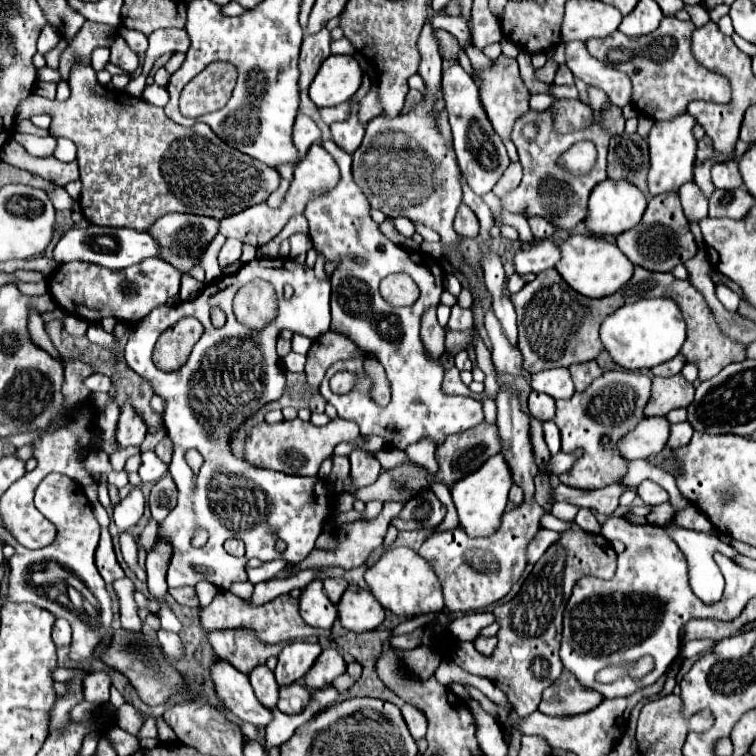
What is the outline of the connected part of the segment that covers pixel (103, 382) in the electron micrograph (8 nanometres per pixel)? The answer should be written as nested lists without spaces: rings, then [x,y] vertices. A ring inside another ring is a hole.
[[[95,373],[95,383],[97,383],[97,385],[89,385],[89,389],[91,389],[93,393],[95,393],[95,391],[109,393],[109,391],[111,391],[111,385],[113,385],[111,377],[107,377],[107,375],[101,375],[101,373]]]

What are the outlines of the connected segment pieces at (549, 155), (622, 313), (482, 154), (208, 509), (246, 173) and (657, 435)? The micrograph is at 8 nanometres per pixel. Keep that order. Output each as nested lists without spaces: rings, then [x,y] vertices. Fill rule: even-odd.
[[[587,87],[587,95],[589,95],[589,107],[593,111],[593,121],[591,121],[589,127],[585,127],[581,131],[569,131],[569,133],[555,131],[551,107],[545,109],[545,111],[529,109],[527,115],[523,115],[515,121],[515,127],[511,131],[511,139],[517,147],[519,161],[523,165],[523,179],[521,179],[517,189],[509,191],[501,199],[501,205],[503,205],[505,211],[519,213],[525,219],[531,219],[531,217],[539,215],[539,217],[547,219],[551,225],[555,225],[557,231],[573,231],[581,221],[585,221],[587,203],[589,203],[589,195],[591,195],[593,187],[607,179],[607,151],[609,151],[609,139],[611,139],[611,135],[601,127],[601,119],[599,119],[601,113],[605,111],[607,103],[609,103],[607,95],[597,87]],[[529,121],[539,123],[539,135],[533,143],[525,141],[521,137],[521,127]],[[585,139],[593,141],[595,147],[597,147],[595,167],[591,171],[587,171],[587,175],[567,175],[567,171],[563,171],[563,167],[559,167],[559,155],[563,155],[563,151],[567,151],[567,147],[573,147],[575,143],[585,141]]]
[[[653,297],[623,305],[609,315],[601,325],[601,339],[617,365],[629,371],[639,371],[671,361],[685,343],[685,331],[687,325],[679,305],[667,297]]]
[[[453,65],[451,69],[443,71],[443,99],[445,99],[445,109],[449,115],[449,123],[453,129],[453,141],[455,141],[455,153],[457,153],[457,163],[467,179],[467,185],[475,191],[475,195],[483,197],[489,193],[499,177],[505,173],[509,167],[509,155],[491,127],[491,121],[487,119],[487,113],[483,111],[483,105],[479,103],[479,87],[475,81],[463,71],[461,65]]]
[[[253,259],[237,273],[219,277],[215,283],[205,285],[197,299],[157,307],[133,329],[125,347],[127,365],[151,385],[155,395],[165,401],[163,423],[175,447],[169,473],[179,489],[179,503],[163,519],[163,523],[159,523],[157,533],[157,539],[163,539],[173,547],[167,569],[169,587],[195,587],[199,581],[209,581],[219,589],[229,589],[231,583],[247,580],[245,563],[251,557],[263,561],[283,557],[289,565],[295,565],[303,561],[315,547],[315,539],[321,533],[321,523],[333,511],[333,503],[331,497],[327,497],[323,479],[291,477],[271,469],[259,469],[245,459],[239,459],[231,451],[231,435],[263,405],[281,399],[285,391],[285,369],[281,367],[275,353],[279,331],[291,329],[309,339],[325,333],[331,323],[329,297],[329,279],[317,279],[309,265],[299,265],[293,259]],[[253,279],[269,281],[275,287],[279,301],[275,321],[269,327],[263,327],[259,333],[241,325],[233,315],[233,297]],[[285,285],[291,285],[295,291],[289,301],[283,299]],[[215,305],[227,313],[227,323],[221,329],[215,329],[209,321],[209,309]],[[183,317],[197,317],[205,331],[201,341],[195,343],[187,363],[173,373],[163,373],[151,361],[153,347],[167,325],[175,325]],[[191,447],[199,449],[205,459],[199,473],[193,473],[185,461],[185,451]],[[269,527],[277,529],[279,539],[287,543],[283,553],[277,551],[277,539],[269,535]],[[199,529],[209,533],[209,541],[201,549],[191,545],[191,539]],[[227,537],[241,539],[247,553],[243,557],[227,557],[227,551],[223,549]],[[189,565],[207,567],[213,573],[199,573],[189,569]]]
[[[75,63],[69,85],[71,97],[67,101],[49,101],[35,93],[29,95],[15,109],[15,119],[31,119],[33,115],[49,113],[53,119],[49,133],[53,137],[67,137],[77,145],[77,163],[83,183],[79,203],[85,219],[93,225],[133,227],[137,231],[147,231],[165,213],[195,213],[223,219],[251,205],[263,203],[279,187],[281,177],[273,167],[267,167],[265,163],[259,163],[229,147],[205,123],[181,127],[169,121],[161,107],[129,97],[123,91],[105,89],[97,81],[95,69],[89,63]]]
[[[645,417],[639,421],[639,425],[623,435],[619,441],[605,439],[605,445],[611,445],[619,451],[619,455],[625,455],[625,459],[645,459],[653,453],[659,453],[669,437],[669,423],[665,417]]]

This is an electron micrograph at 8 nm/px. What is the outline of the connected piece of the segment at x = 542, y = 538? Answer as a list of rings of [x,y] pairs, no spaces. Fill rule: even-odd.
[[[543,529],[537,533],[537,537],[529,543],[527,547],[527,559],[529,563],[535,563],[539,561],[539,557],[559,539],[559,533],[557,531],[549,531],[549,529]]]

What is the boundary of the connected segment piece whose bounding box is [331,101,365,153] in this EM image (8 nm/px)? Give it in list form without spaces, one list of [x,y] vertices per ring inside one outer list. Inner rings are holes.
[[[351,101],[351,115],[345,121],[341,121],[341,123],[333,123],[331,125],[333,141],[347,153],[353,153],[359,147],[359,143],[363,141],[365,125],[359,121],[357,111],[359,111],[359,103]]]

